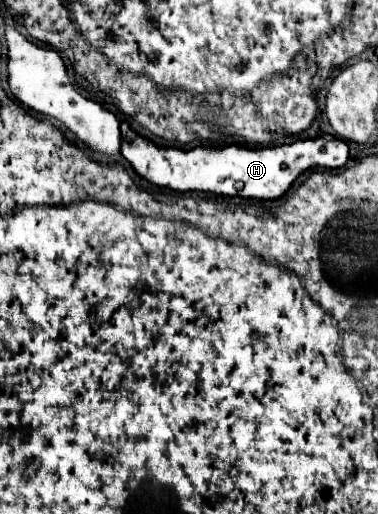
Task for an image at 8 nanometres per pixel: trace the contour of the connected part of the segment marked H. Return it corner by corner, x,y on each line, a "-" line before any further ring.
122,123
122,157
134,167
134,171
146,181
168,187
174,191
210,191
228,197
248,197
248,199
278,199
282,197
294,179
308,169
340,169
350,159
348,143
336,139
334,135
320,135
316,139
294,141
290,145
266,147
266,149
246,149
240,145
228,145
222,149
194,147
190,151
180,151
174,147
156,147
134,133
128,123

